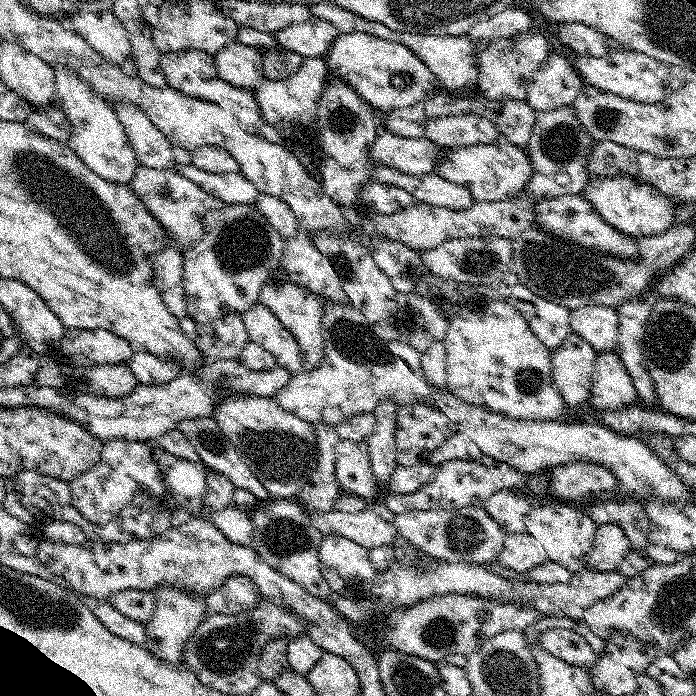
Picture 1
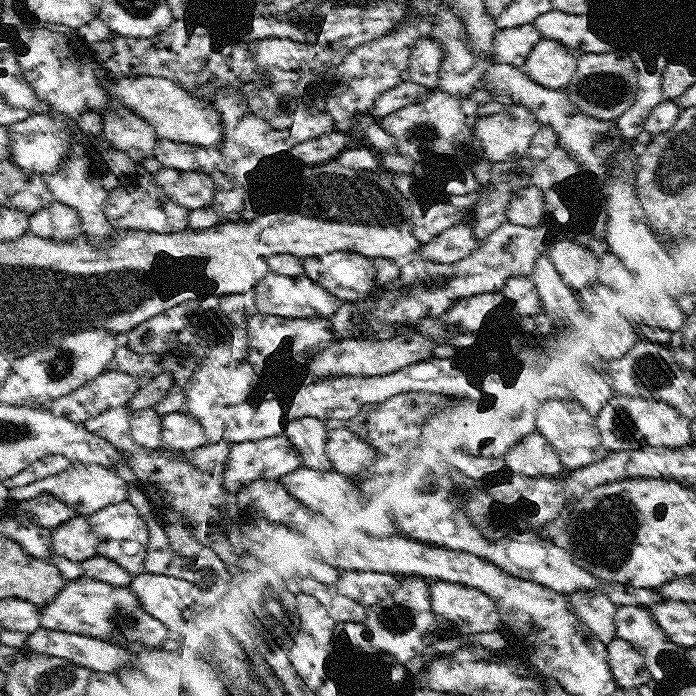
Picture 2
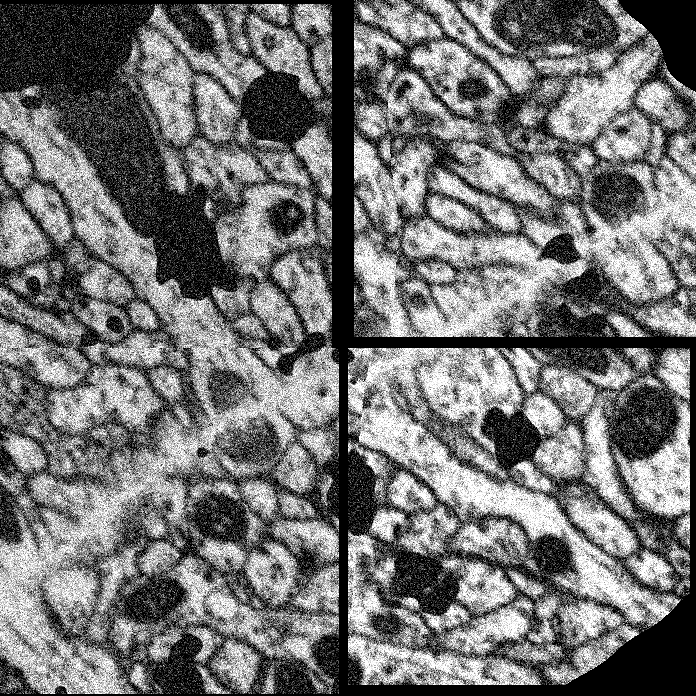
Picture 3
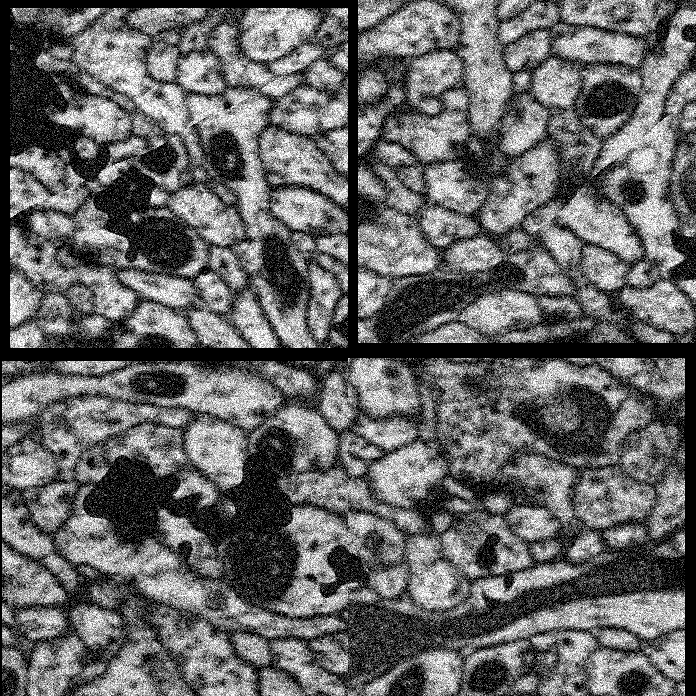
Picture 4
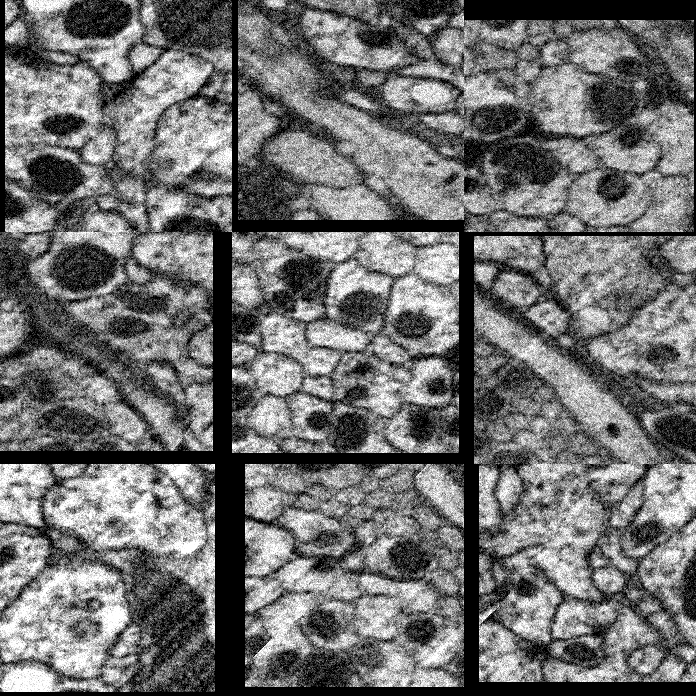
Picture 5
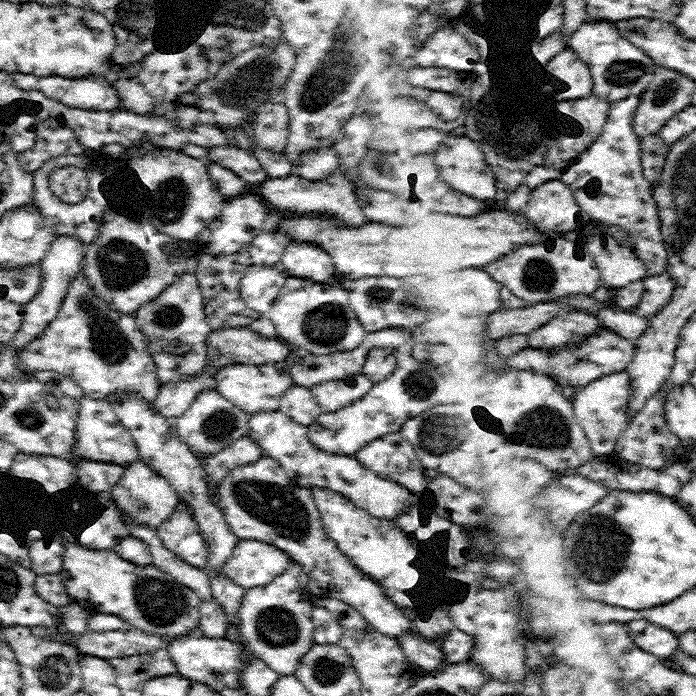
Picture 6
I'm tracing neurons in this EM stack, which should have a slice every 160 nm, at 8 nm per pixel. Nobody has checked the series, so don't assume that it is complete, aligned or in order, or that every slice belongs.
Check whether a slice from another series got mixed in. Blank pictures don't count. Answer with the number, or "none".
5

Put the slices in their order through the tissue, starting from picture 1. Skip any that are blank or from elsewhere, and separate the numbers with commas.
1, 3, 2, 4, 6

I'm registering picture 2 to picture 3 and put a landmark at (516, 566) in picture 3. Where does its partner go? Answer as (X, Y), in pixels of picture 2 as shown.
(638, 341)

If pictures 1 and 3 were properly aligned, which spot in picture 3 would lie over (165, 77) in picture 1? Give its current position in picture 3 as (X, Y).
(249, 35)

